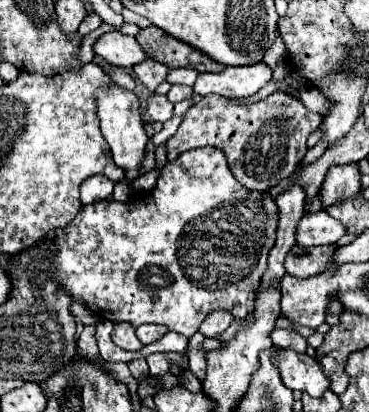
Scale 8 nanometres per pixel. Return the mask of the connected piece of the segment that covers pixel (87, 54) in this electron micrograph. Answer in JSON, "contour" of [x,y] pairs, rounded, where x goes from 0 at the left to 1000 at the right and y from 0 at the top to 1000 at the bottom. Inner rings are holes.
{"contour":[[[276,56],[276,61],[266,66],[266,75],[249,75],[225,92],[217,109],[217,146],[222,150],[249,150],[257,133],[249,119],[249,109],[255,109],[266,90],[287,80],[287,75],[304,75],[304,70],[314,70],[314,66],[304,66],[304,61],[287,61],[287,56]]]}

